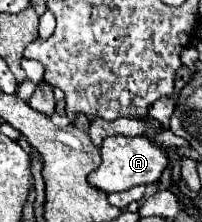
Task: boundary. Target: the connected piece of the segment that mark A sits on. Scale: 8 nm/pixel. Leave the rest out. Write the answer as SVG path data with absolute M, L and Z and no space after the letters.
M113 135L105 137L101 145L101 165L97 171L89 175L89 183L95 185L97 189L105 193L117 193L117 191L127 191L135 185L149 185L157 183L161 173L169 167L169 157L163 147L155 145L147 135L137 135L137 137L127 137L127 135Z

